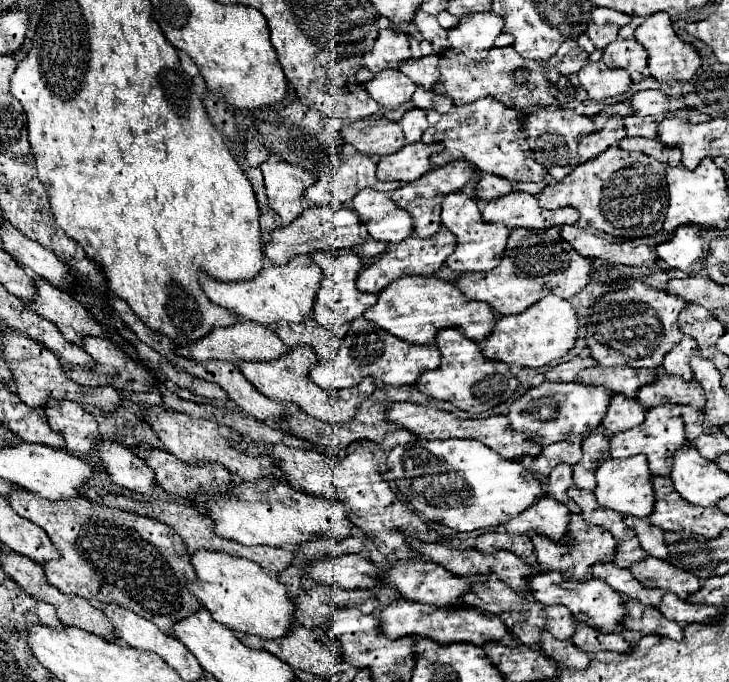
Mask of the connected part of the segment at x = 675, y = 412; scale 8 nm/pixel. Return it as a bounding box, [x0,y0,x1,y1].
[609,405,685,475]

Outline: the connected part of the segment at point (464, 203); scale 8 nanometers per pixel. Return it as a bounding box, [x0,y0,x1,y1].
[441,193,509,273]

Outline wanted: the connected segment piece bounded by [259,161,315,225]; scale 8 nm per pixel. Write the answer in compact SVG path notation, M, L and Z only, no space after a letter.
M265 161L259 169L265 179L271 209L279 213L283 225L289 225L297 215L303 213L301 197L303 191L313 185L315 177L305 169L283 161Z

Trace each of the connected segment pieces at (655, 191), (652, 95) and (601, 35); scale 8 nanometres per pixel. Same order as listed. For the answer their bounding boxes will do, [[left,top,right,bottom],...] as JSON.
[[539,147,667,237],[631,89,671,119],[587,23,617,49]]

